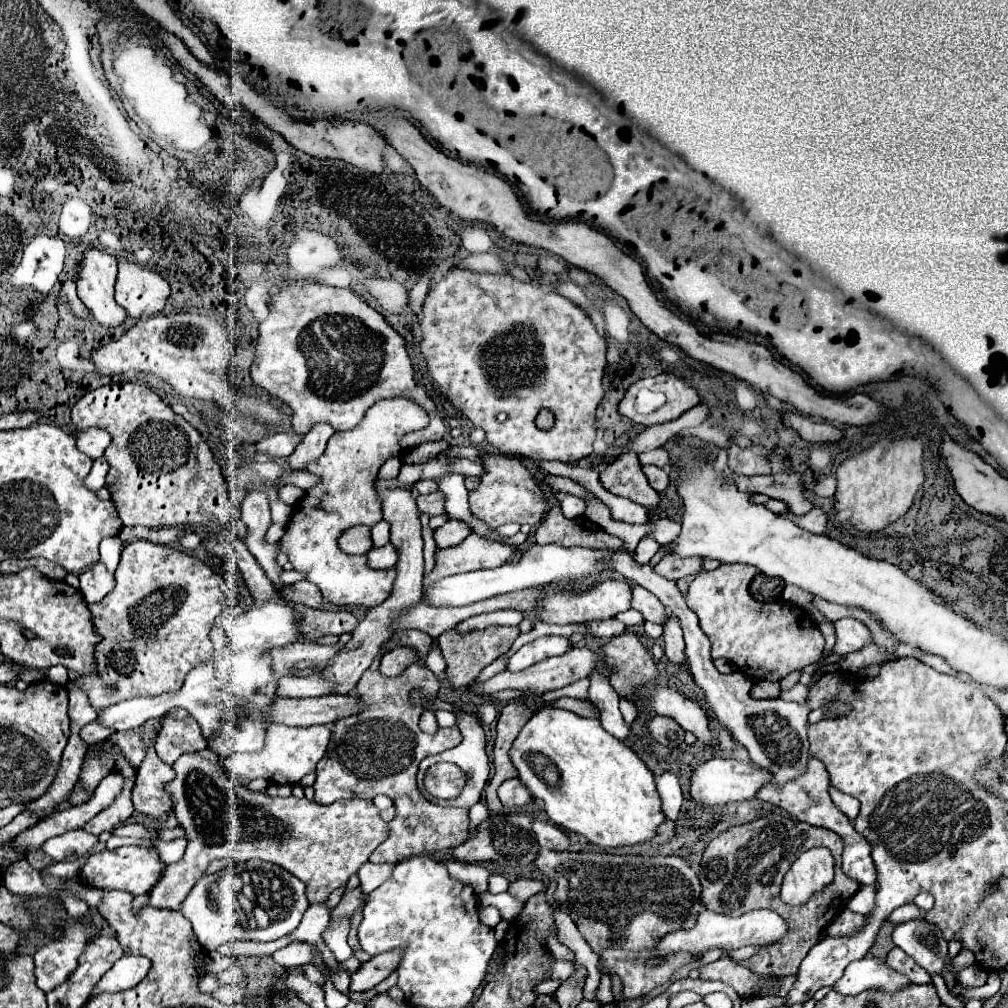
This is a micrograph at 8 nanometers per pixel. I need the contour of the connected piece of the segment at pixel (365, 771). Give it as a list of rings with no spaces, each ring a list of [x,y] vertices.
[[[374,661],[372,667],[358,681],[356,689],[350,693],[350,697],[356,697],[356,699],[360,693],[360,699],[364,701],[364,709],[360,713],[354,713],[350,717],[342,717],[338,721],[334,721],[328,751],[326,751],[326,757],[322,757],[322,761],[318,763],[316,781],[312,787],[314,787],[314,801],[322,803],[322,805],[330,805],[338,799],[372,801],[376,795],[390,797],[396,807],[396,817],[390,821],[390,835],[386,837],[384,843],[380,843],[374,849],[374,853],[370,855],[370,861],[372,863],[400,863],[402,859],[408,859],[418,853],[430,853],[430,851],[458,847],[468,839],[468,809],[434,805],[418,791],[418,785],[416,785],[416,773],[418,773],[420,761],[426,759],[428,755],[436,755],[436,753],[456,747],[462,741],[462,735],[456,727],[440,729],[436,735],[426,735],[418,727],[418,719],[424,713],[426,705],[414,703],[412,691],[420,689],[427,698],[435,698],[440,689],[438,677],[430,669],[426,669],[422,663],[414,663],[398,677],[384,677],[378,671],[378,665],[380,665],[380,661]]]

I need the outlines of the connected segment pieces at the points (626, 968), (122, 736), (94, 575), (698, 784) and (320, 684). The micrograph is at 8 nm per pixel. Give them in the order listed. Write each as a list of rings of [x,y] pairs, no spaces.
[[[542,849],[534,863],[542,873],[546,873],[548,879],[556,881],[554,901],[564,913],[574,917],[578,931],[590,943],[592,951],[598,953],[606,961],[606,967],[612,969],[622,979],[626,999],[636,999],[650,993],[654,987],[664,985],[678,967],[700,959],[700,955],[686,955],[684,951],[678,951],[666,955],[664,957],[666,961],[662,965],[646,967],[646,961],[656,957],[650,951],[654,941],[658,941],[662,935],[670,931],[676,931],[678,927],[690,927],[690,923],[694,923],[694,919],[702,911],[700,881],[682,857],[642,857],[642,855],[608,855],[608,853],[574,853],[574,851],[556,853],[550,849]]]
[[[132,729],[128,733],[114,733],[108,741],[100,743],[98,747],[118,747],[118,749],[122,749],[126,759],[134,767],[140,767],[140,763],[144,759],[144,751],[146,751],[146,747],[140,739],[140,729]]]
[[[100,561],[78,577],[80,577],[80,593],[88,605],[100,601],[114,587],[114,575],[108,573]]]
[[[714,757],[714,759],[708,759],[706,763],[702,763],[694,769],[694,773],[690,777],[690,797],[698,805],[704,805],[704,807],[726,805],[732,801],[754,799],[758,789],[766,783],[770,783],[770,775],[766,775],[766,771],[758,771],[758,767],[754,767],[754,763]]]
[[[282,677],[276,687],[278,697],[318,697],[330,691],[332,683],[318,677]]]

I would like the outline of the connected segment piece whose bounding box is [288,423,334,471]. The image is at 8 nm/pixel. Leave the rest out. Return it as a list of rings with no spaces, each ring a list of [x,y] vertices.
[[[320,423],[318,427],[314,427],[310,433],[304,435],[304,441],[302,445],[296,447],[296,451],[288,457],[288,465],[292,471],[304,471],[306,463],[318,459],[324,449],[326,449],[326,443],[328,439],[332,437],[334,429],[328,425],[328,423]]]

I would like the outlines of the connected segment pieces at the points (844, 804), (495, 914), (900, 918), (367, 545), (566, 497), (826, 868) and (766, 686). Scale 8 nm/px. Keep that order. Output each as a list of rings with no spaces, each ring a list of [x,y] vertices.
[[[830,785],[828,791],[830,791],[830,799],[834,801],[834,805],[836,805],[850,821],[854,821],[856,815],[858,815],[858,811],[860,811],[860,801],[854,799],[854,797],[850,797],[850,795],[846,795],[846,793],[842,793],[842,791],[838,791],[834,785]]]
[[[492,906],[479,907],[478,917],[485,925],[495,928],[495,926],[502,920],[498,909]]]
[[[910,903],[895,909],[891,915],[887,917],[886,921],[898,924],[909,921],[910,919],[920,919],[923,917],[924,914],[922,911],[914,903]]]
[[[352,527],[340,537],[340,549],[350,555],[366,555],[372,549],[372,539],[370,539],[370,527]]]
[[[556,493],[556,499],[558,499],[564,515],[570,515],[570,517],[584,515],[586,501],[584,501],[582,497],[574,497],[574,495],[570,495],[570,493]]]
[[[814,847],[802,853],[788,869],[782,881],[782,901],[802,905],[814,893],[828,887],[834,879],[834,859],[824,847]]]
[[[758,681],[752,687],[750,695],[754,699],[774,699],[774,697],[780,695],[780,685],[778,683],[770,683],[770,681]]]

